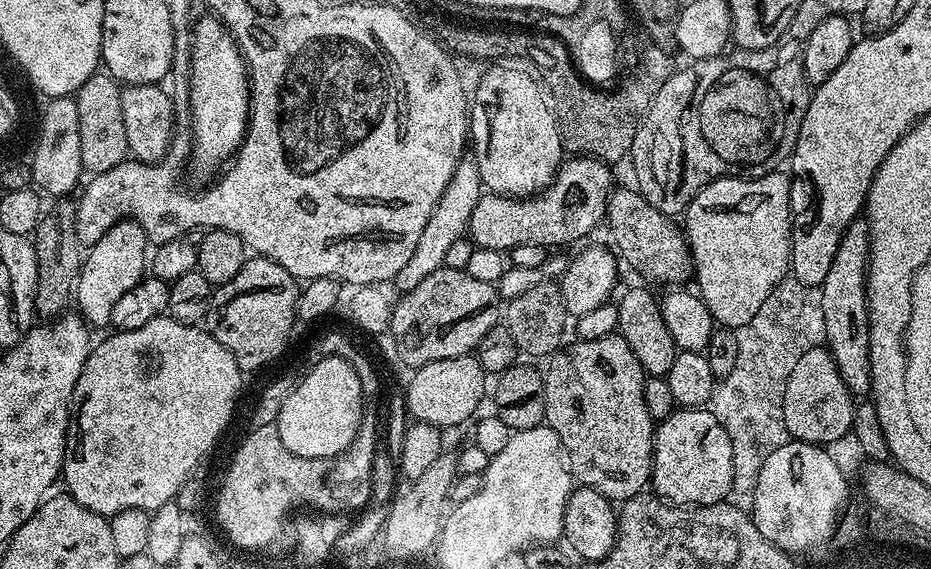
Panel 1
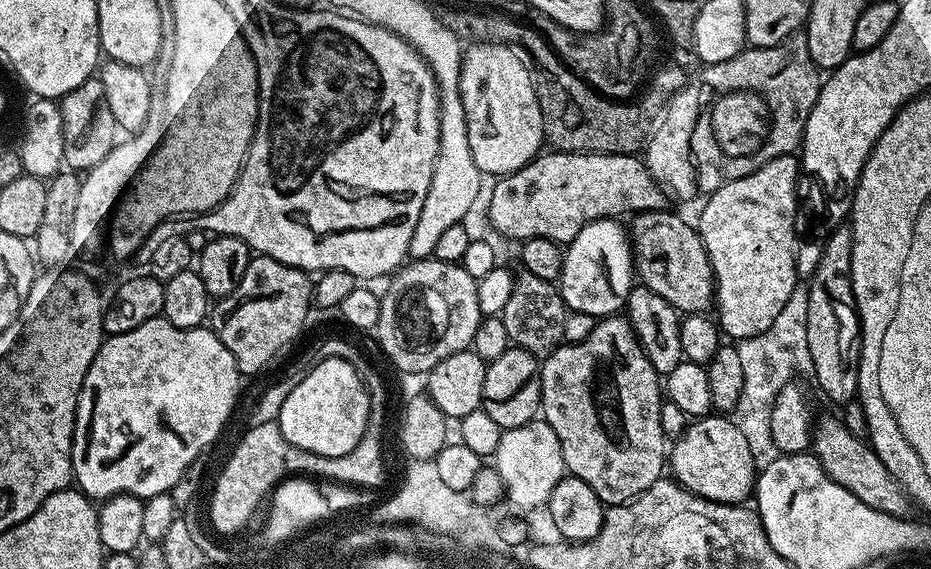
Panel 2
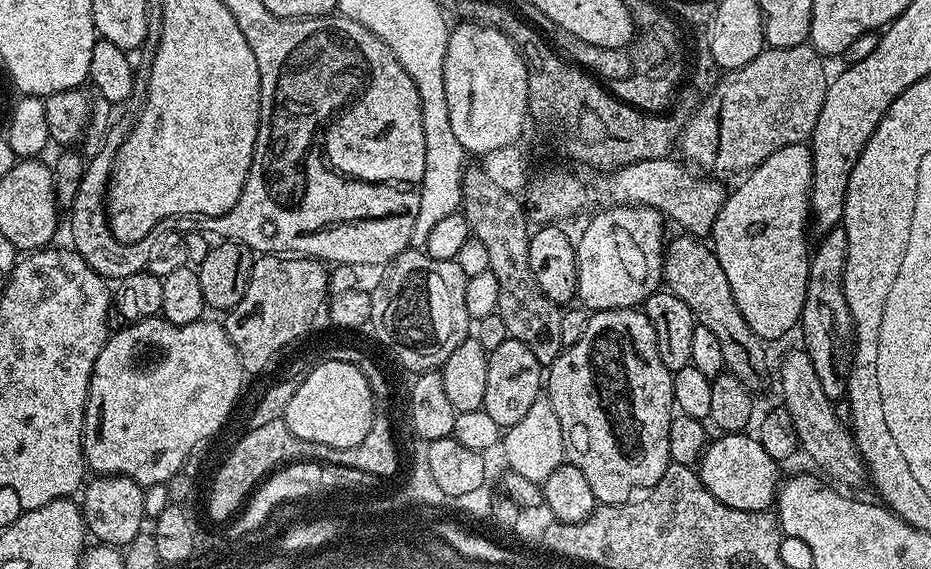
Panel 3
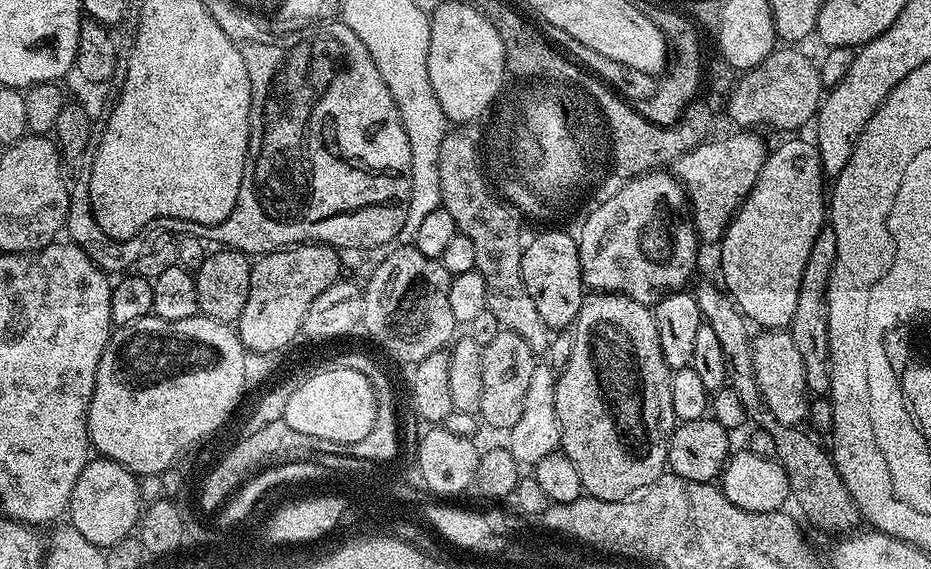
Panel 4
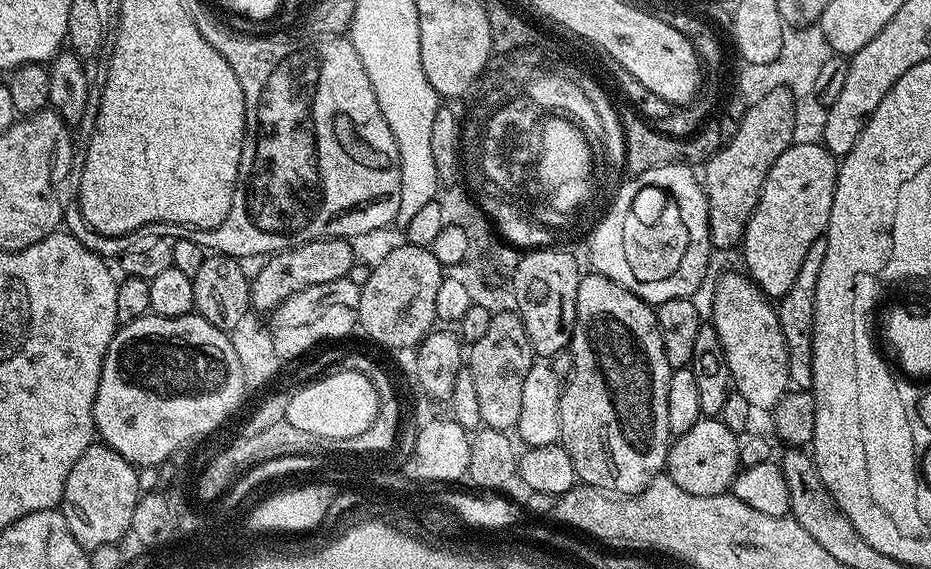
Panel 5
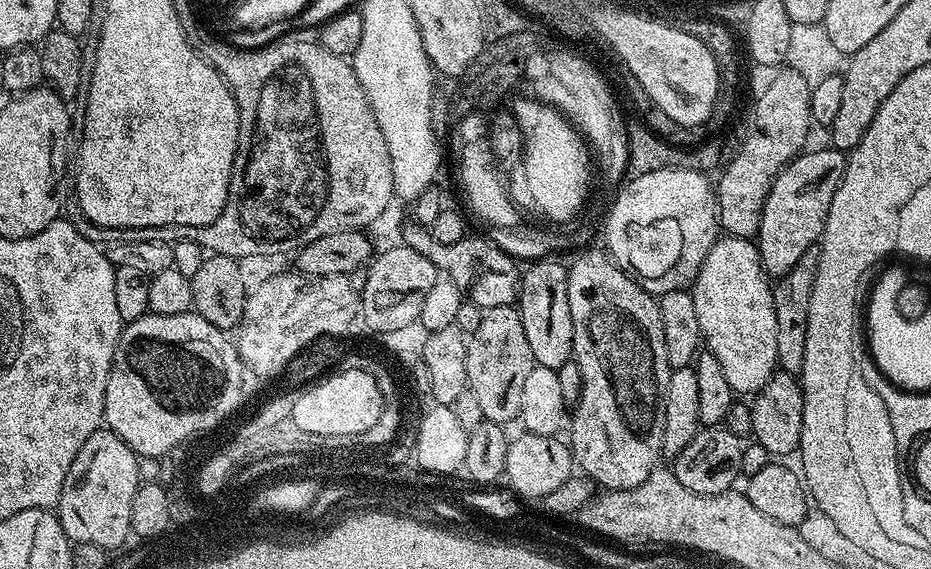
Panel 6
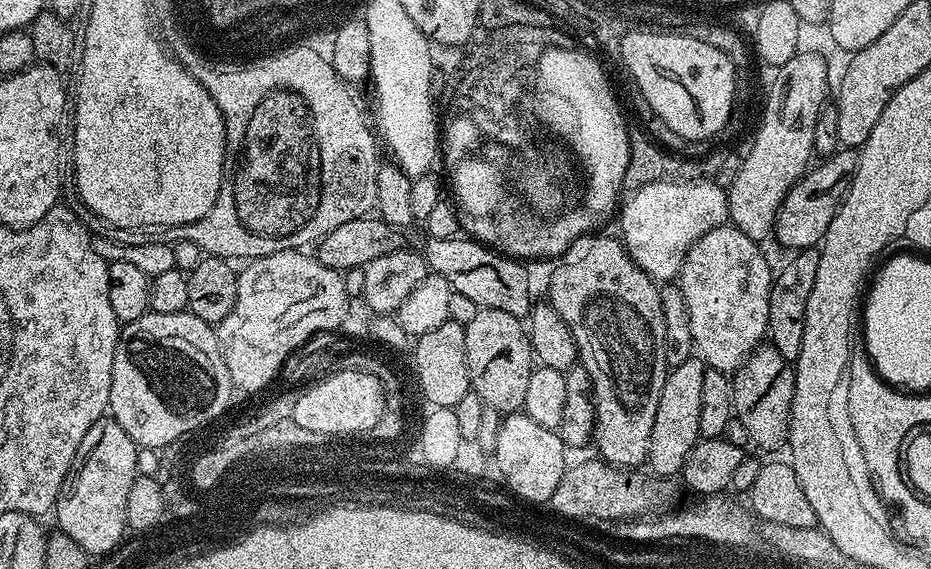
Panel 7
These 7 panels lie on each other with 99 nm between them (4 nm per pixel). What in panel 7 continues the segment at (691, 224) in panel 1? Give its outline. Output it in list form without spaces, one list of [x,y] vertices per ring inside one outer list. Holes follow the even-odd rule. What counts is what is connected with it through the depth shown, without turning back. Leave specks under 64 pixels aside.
[[[841,147],[832,155],[823,157],[819,161],[820,165],[817,163],[809,167],[782,202],[780,213],[776,215],[775,239],[780,239],[791,250],[816,248],[823,241],[834,214],[848,193],[848,187],[856,173],[857,159],[857,149]]]

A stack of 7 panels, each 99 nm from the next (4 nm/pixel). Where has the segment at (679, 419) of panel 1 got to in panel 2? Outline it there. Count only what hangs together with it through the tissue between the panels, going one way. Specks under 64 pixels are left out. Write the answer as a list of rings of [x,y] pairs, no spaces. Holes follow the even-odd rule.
[[[724,414],[693,419],[684,435],[675,437],[673,444],[676,445],[670,448],[670,472],[676,483],[686,490],[719,504],[740,504],[753,495],[758,465],[735,420]]]

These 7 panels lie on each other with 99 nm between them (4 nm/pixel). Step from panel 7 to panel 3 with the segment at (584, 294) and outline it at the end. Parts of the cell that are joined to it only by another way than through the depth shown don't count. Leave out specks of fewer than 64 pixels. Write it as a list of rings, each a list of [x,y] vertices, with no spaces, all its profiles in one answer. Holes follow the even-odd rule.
[[[639,307],[611,308],[601,312],[593,311],[586,322],[586,330],[582,330],[582,338],[574,342],[574,346],[563,349],[560,357],[546,368],[546,398],[554,406],[554,414],[558,414],[558,423],[562,426],[562,446],[564,459],[569,464],[582,470],[586,482],[590,482],[590,490],[594,490],[594,498],[600,504],[626,504],[637,494],[652,488],[666,474],[670,463],[670,422],[674,415],[672,402],[673,373],[662,366],[662,358],[658,358],[658,346],[654,338],[654,326],[650,326],[650,318]]]

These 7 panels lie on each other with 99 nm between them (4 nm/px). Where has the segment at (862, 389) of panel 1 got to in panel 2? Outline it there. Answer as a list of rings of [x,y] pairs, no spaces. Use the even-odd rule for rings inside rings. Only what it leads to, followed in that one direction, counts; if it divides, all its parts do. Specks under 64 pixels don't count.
[[[851,227],[835,228],[824,241],[822,258],[818,258],[818,266],[807,281],[808,313],[806,314],[806,342],[810,350],[810,367],[816,375],[816,384],[824,391],[828,400],[837,406],[855,401],[858,396],[858,370],[860,369],[860,316],[856,313],[856,303],[852,293],[850,274],[850,254],[852,253]]]

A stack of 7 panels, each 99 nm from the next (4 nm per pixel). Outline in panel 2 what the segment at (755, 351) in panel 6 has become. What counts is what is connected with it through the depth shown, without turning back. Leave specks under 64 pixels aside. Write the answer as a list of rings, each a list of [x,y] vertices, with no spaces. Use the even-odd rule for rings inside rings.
[[[828,416],[825,420],[815,421],[812,429],[811,451],[826,470],[826,474],[834,482],[838,482],[846,490],[851,490],[854,498],[866,502],[874,510],[882,510],[882,514],[891,516],[909,515],[910,497],[902,485],[886,470],[882,458],[861,437],[855,436],[844,425],[843,419]]]

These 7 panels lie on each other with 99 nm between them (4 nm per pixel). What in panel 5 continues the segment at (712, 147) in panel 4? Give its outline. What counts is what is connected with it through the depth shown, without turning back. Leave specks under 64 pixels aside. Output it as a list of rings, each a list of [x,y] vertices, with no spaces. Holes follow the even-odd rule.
[[[775,88],[739,117],[736,133],[729,140],[727,137],[726,143],[703,165],[702,183],[708,198],[708,229],[713,249],[728,252],[741,247],[766,174],[770,174],[770,166],[774,166],[778,154],[793,143],[795,108],[795,99],[788,88]]]

